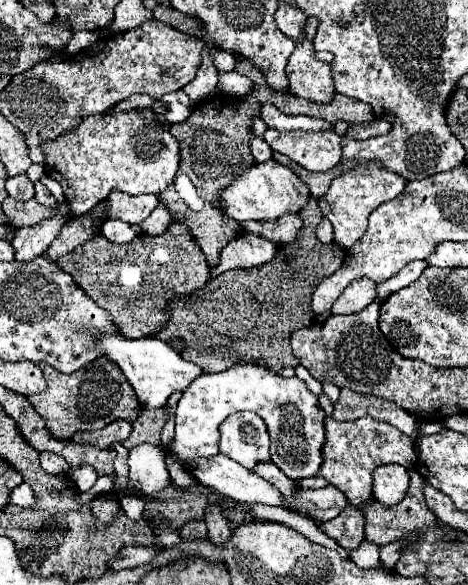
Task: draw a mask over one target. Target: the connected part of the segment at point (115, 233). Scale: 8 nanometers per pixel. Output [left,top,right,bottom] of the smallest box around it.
[100,219,140,243]

